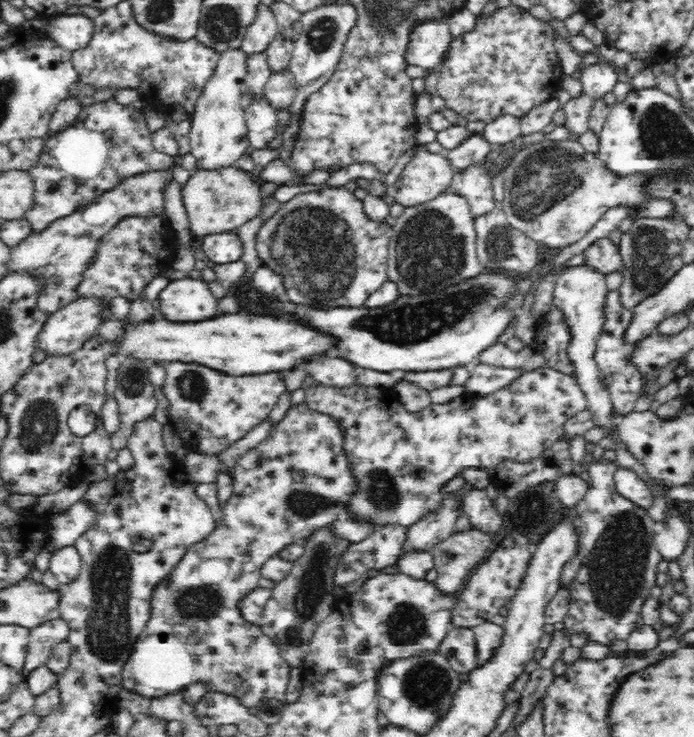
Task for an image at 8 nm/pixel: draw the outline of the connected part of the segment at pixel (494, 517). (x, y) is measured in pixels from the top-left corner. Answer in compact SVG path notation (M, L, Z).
M472 489L468 496L464 497L462 514L470 519L473 526L483 527L483 530L491 534L498 530L502 520L493 507L492 498L487 496L488 489Z

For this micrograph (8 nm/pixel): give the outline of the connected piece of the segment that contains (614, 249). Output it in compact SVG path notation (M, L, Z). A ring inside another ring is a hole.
M609 235L597 238L582 252L584 253L583 265L596 272L607 275L620 271L623 267L619 245Z

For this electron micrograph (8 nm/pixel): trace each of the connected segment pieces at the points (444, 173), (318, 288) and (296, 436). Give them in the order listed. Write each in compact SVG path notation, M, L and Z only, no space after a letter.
M418 142L412 149L414 149L414 155L410 162L405 165L396 182L387 186L387 194L392 196L396 203L402 204L404 207L428 202L428 200L449 191L452 174L454 174L454 168L445 153L434 154L434 152L428 152L426 145L418 144Z
M345 185L296 194L288 202L280 203L278 210L255 233L257 260L280 275L290 302L296 306L362 306L366 296L388 281L387 250L393 235L392 225L370 218L363 200L356 198L354 191L350 192Z
M300 403L298 405L291 405L287 410L284 418L270 431L270 434L243 454L236 463L232 474L233 494L231 500L228 500L226 508L223 512L226 516L224 524L218 523L214 532L209 534L205 541L193 545L183 560L176 565L174 573L171 574L170 580L164 586L155 590L154 600L152 600L152 618L148 622L146 629L136 639L132 646L132 652L128 655L128 660L122 666L121 685L122 688L134 691L142 696L152 697L160 696L162 694L172 694L178 690L185 690L188 685L197 681L207 681L210 684L210 690L226 691L228 694L235 694L239 700L246 707L254 707L262 698L276 698L277 701L286 703L286 685L289 680L288 660L281 654L281 650L276 643L269 641L270 639L259 630L258 625L247 624L240 615L236 602L244 598L250 590L258 587L258 580L261 577L260 566L269 559L269 557L278 556L280 550L283 550L287 545L293 544L302 539L312 532L313 529L320 526L331 524L334 520L338 519L340 512L348 511L349 506L352 504L352 498L360 494L360 478L359 472L355 470L354 462L347 457L345 450L345 434L344 429L340 426L338 418L334 418L330 414L323 411L310 410L306 405Z

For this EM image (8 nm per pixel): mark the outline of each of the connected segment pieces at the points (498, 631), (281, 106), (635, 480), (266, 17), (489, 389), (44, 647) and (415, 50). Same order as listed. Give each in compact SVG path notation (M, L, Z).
M484 622L471 628L475 638L473 668L480 668L492 660L502 644L505 630L494 622Z
M289 70L284 74L273 74L266 84L263 94L268 105L276 112L277 110L288 110L290 112L292 104L295 103L296 95L296 80Z
M619 467L614 474L616 491L633 504L644 510L654 504L652 488L634 470Z
M263 6L260 10L260 16L248 30L247 37L242 42L241 51L246 56L251 54L260 54L268 50L279 36L279 27L276 18L268 7Z
M481 360L470 363L467 366L470 376L464 382L463 388L469 395L486 396L504 388L522 374L522 369L512 369L502 366L494 366Z
M58 618L32 628L24 664L20 668L21 680L26 680L33 670L44 667L51 654L52 646L66 641L67 636L68 624Z
M444 20L424 22L412 32L412 42L405 52L407 65L419 66L426 73L439 69L454 35Z

